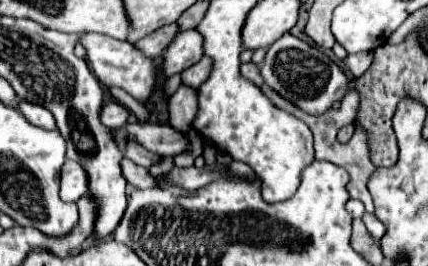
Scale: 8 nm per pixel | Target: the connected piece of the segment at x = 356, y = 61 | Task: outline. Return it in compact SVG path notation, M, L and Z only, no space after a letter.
M369 51L369 53L353 53L353 55L347 55L345 59L343 59L343 63L349 67L349 71L357 77L357 75L361 75L369 65L371 65L371 61L373 61L373 53Z

